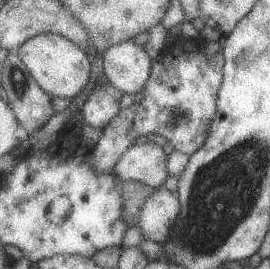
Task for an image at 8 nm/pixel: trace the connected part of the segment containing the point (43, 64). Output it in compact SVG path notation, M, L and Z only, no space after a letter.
M43 33L21 45L16 51L28 64L35 79L53 98L68 97L81 102L80 94L85 91L93 77L93 61L87 52L66 35Z

